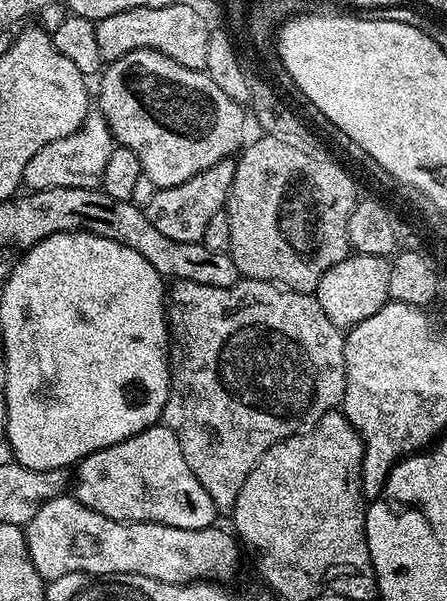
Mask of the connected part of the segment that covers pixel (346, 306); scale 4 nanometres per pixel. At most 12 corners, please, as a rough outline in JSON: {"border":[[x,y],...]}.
{"border":[[351,254],[315,295],[348,330],[390,303],[386,257]]}

